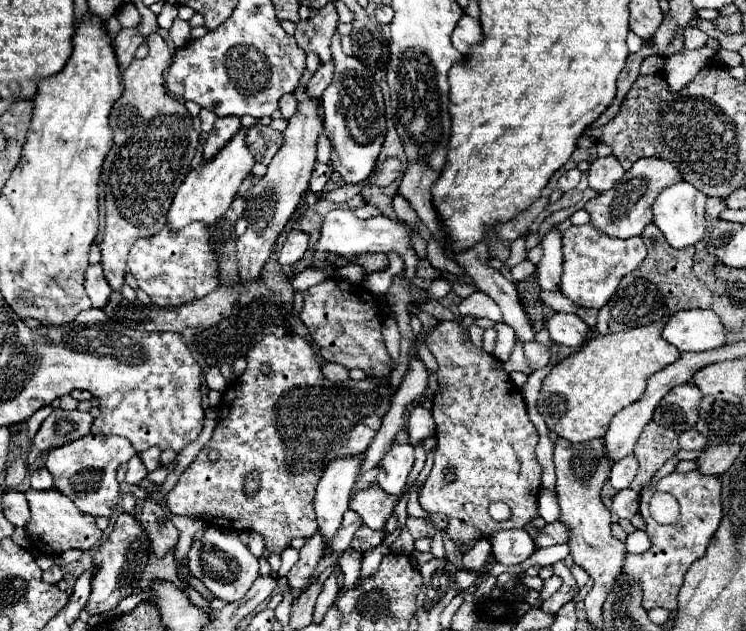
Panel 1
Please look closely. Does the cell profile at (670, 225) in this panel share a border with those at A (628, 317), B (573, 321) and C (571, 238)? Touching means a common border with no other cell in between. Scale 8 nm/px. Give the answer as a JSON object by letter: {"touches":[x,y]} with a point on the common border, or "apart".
{"A":{"touches":[666,239]},"B":"apart","C":"apart"}

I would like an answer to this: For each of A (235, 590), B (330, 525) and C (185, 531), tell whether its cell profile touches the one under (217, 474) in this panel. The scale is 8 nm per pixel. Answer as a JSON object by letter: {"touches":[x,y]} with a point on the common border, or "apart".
{"A":{"touches":[223,529]},"B":{"touches":[320,479]},"C":{"touches":[182,515]}}

